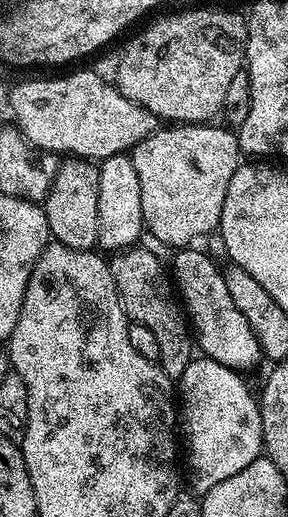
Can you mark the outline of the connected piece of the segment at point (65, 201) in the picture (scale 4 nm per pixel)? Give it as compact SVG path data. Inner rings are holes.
M68 157L56 173L51 174L48 196L42 208L48 220L48 232L66 247L92 249L97 244L98 227L98 181L99 168L93 162L78 157Z

